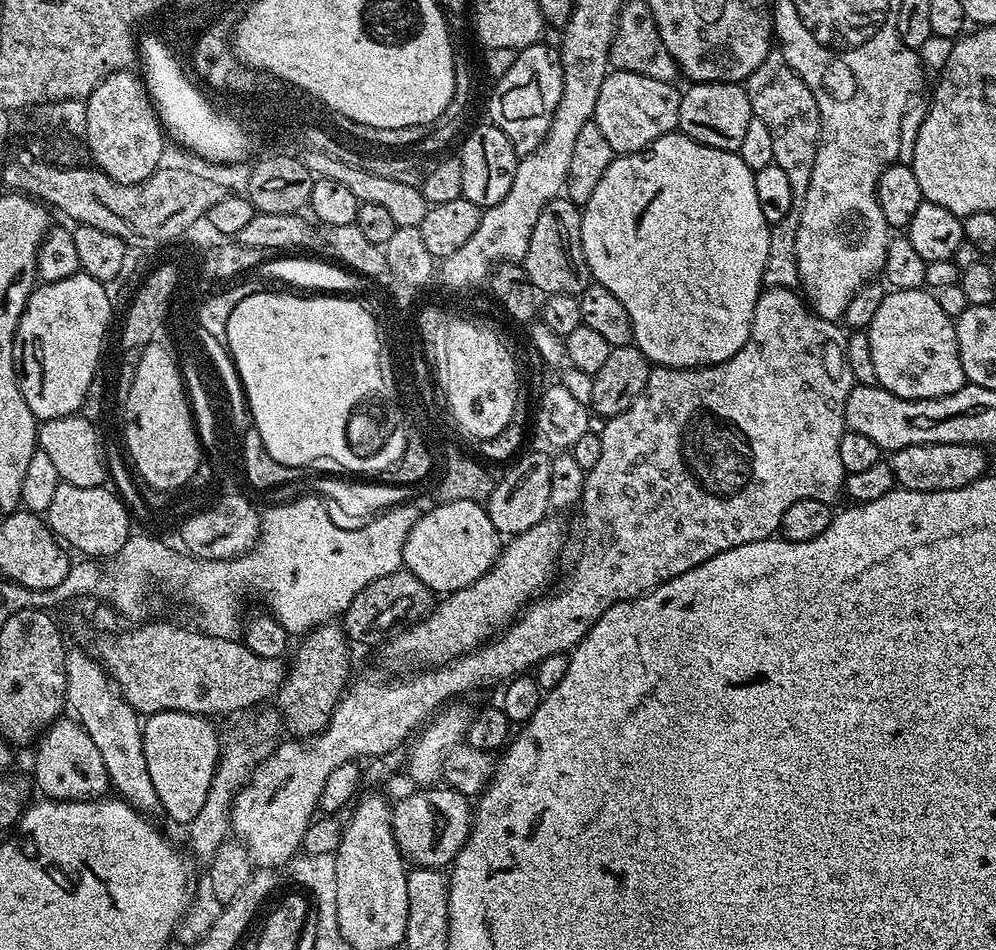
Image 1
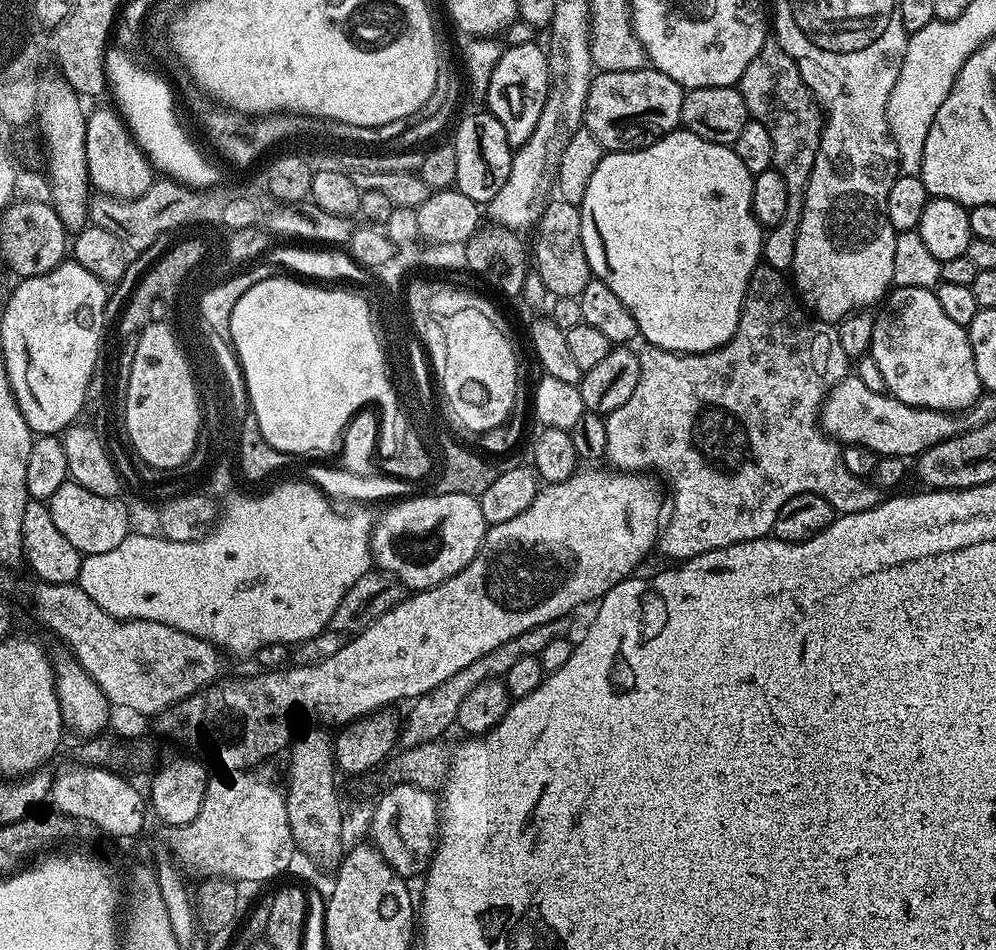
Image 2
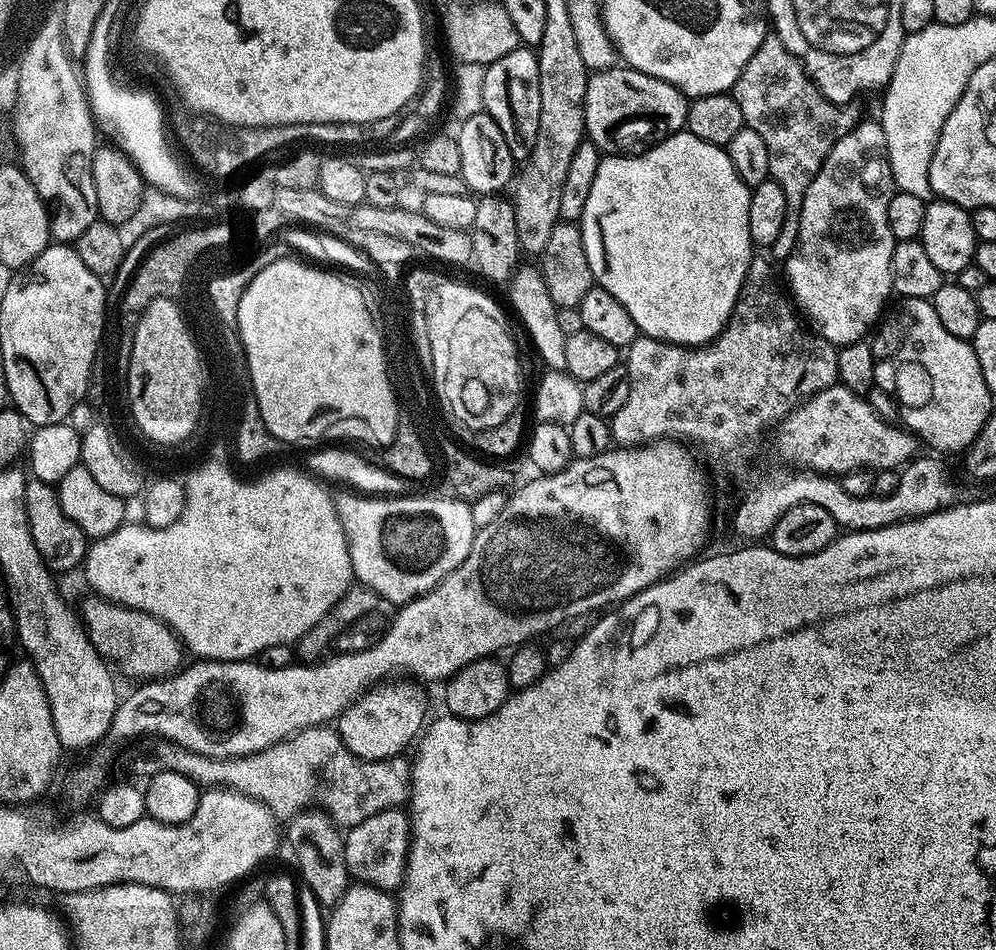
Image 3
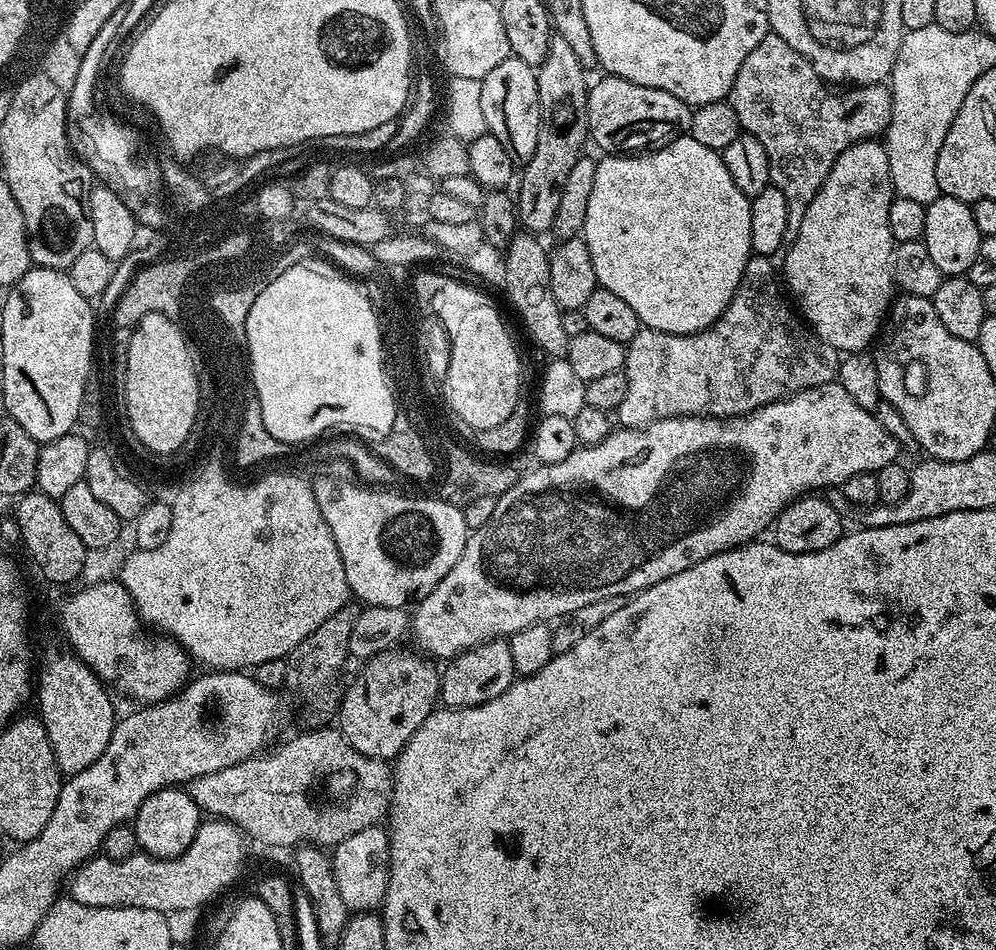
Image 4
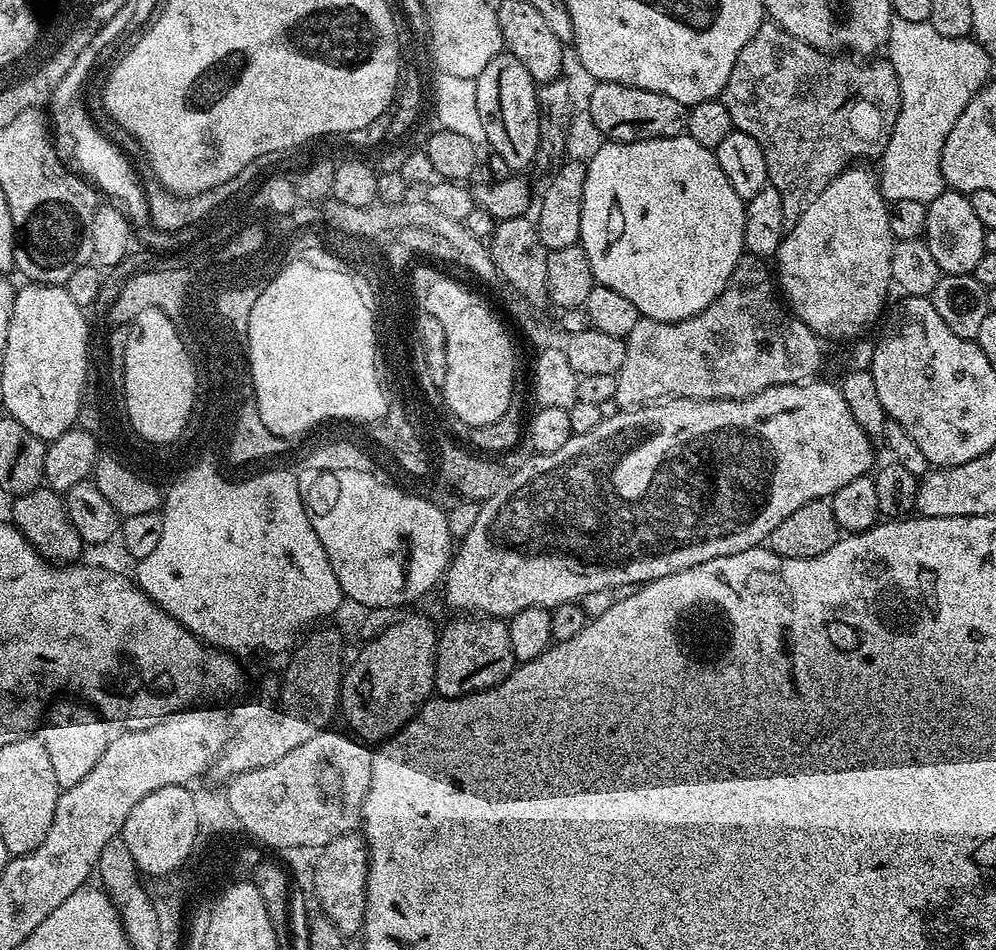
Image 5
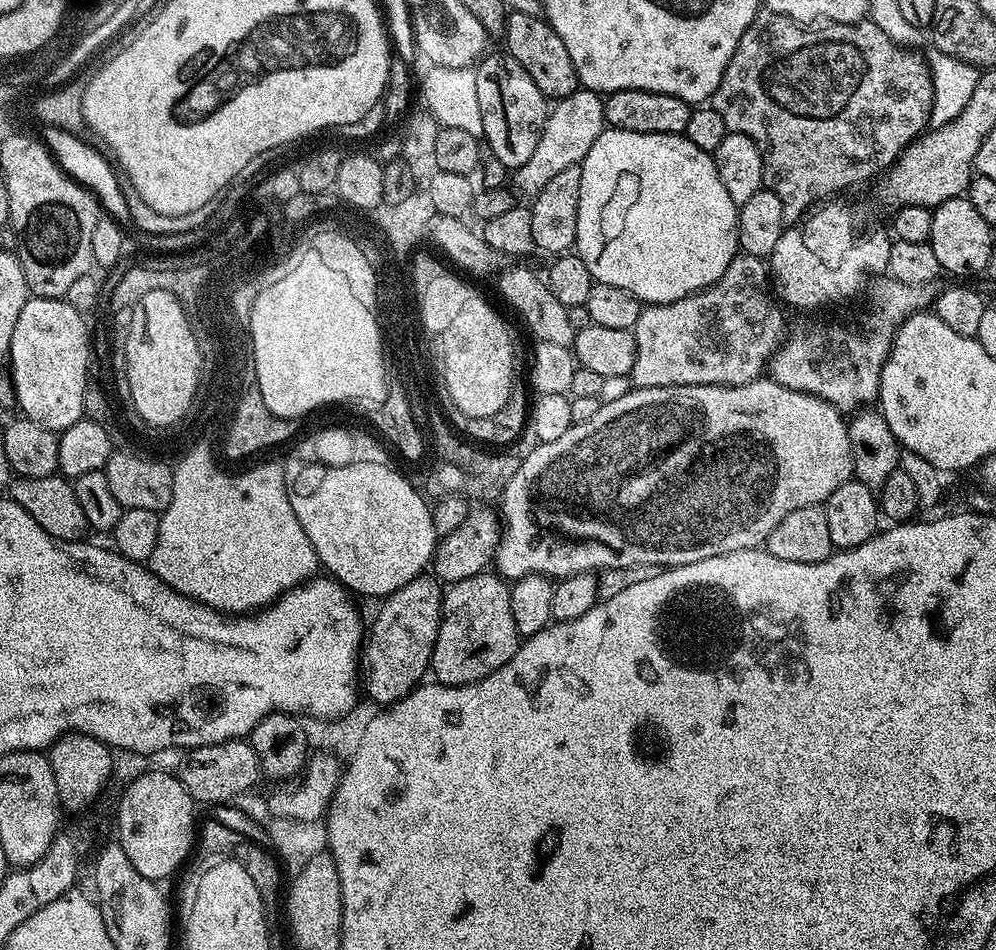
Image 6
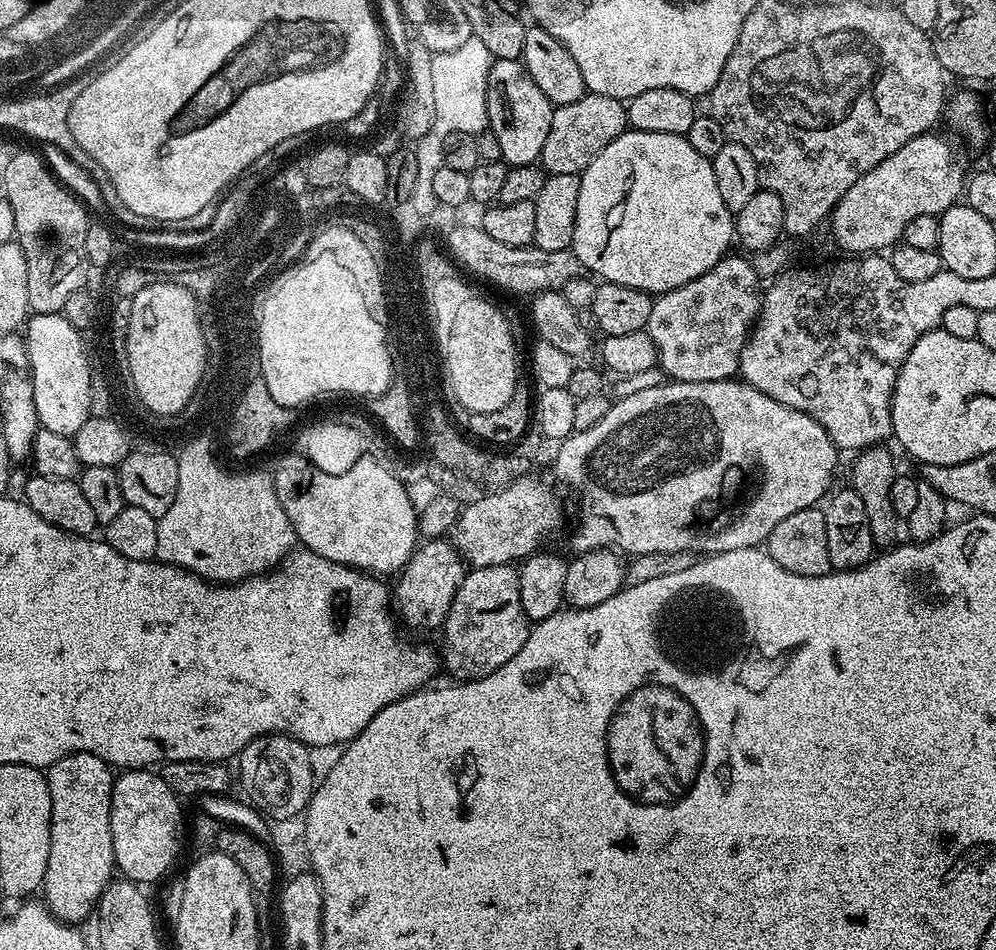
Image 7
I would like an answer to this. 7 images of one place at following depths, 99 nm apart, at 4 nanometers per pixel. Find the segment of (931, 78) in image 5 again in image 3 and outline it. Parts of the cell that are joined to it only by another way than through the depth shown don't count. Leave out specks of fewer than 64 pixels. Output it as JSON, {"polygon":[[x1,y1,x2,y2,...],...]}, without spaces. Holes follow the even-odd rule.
{"polygon":[[933,26,921,32,911,33,900,45,900,53,890,66,891,71,896,73,892,76,892,85,886,88,886,103,882,117,884,149,888,155,888,168,892,172,892,181,897,193,906,198,915,198,925,206,938,195,934,182,934,166,938,158,938,150,942,146,942,138,946,138,946,130,950,128,950,122,958,114,958,106,962,106,962,98,966,98,966,89,960,88,964,80,944,80,946,76,942,74,932,76,938,74,938,70,942,68,940,64,944,64,946,60,946,58,932,58,932,56,942,56,948,50,946,38,948,36,944,34,944,29]]}

